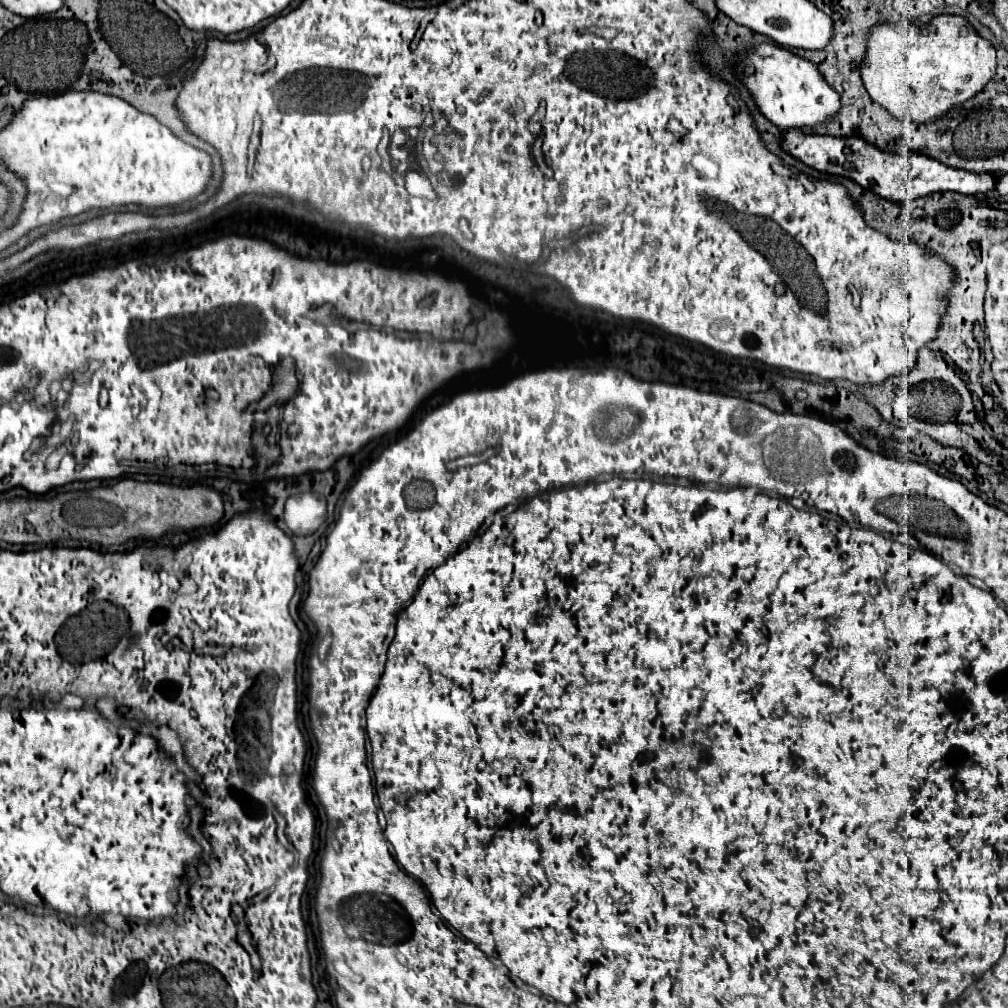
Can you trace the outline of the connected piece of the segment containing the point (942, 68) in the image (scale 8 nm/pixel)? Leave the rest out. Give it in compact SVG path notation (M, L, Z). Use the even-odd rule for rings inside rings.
M936 16L926 26L876 24L868 32L860 76L870 98L910 122L932 122L978 94L996 74L996 50L960 16Z

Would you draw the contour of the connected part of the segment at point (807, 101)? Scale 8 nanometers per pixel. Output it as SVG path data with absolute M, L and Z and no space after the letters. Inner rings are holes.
M766 42L756 46L746 62L754 66L754 74L742 80L742 84L748 88L760 112L778 128L814 126L832 118L840 110L840 96L824 82L812 62Z

